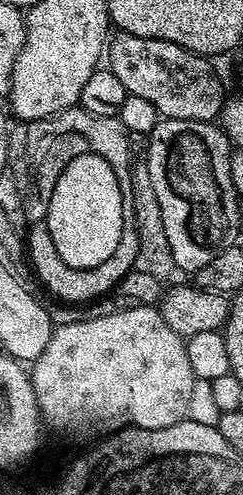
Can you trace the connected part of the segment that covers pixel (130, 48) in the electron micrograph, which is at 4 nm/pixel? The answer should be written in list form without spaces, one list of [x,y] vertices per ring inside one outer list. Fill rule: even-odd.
[[[122,32],[116,33],[105,47],[105,62],[125,84],[128,94],[142,96],[153,103],[163,118],[214,123],[222,115],[225,93],[219,74],[211,70],[206,57],[181,48],[169,40],[142,38]]]

